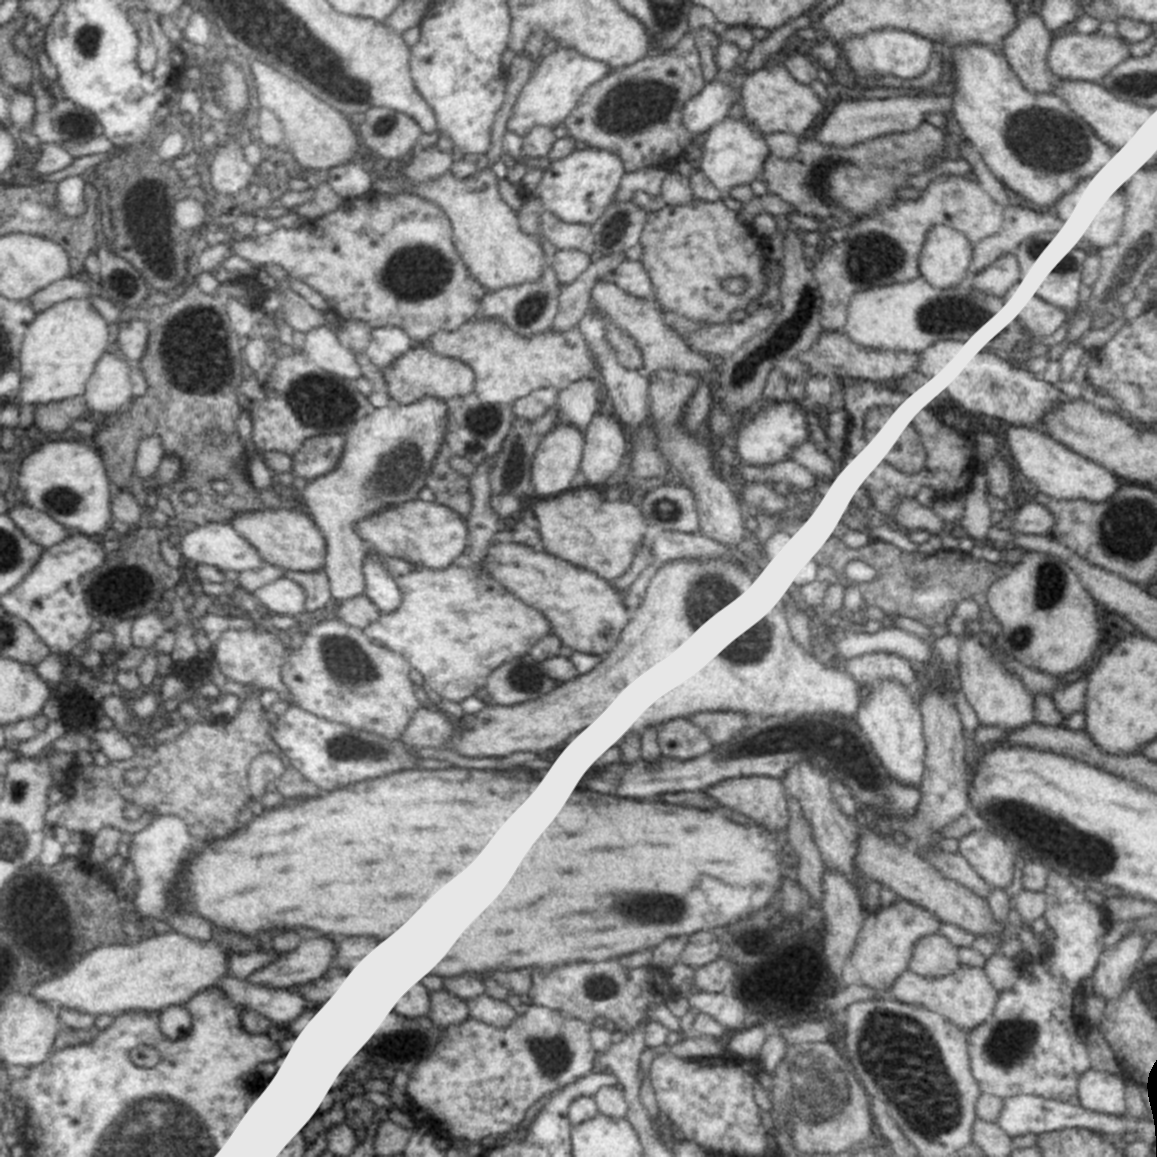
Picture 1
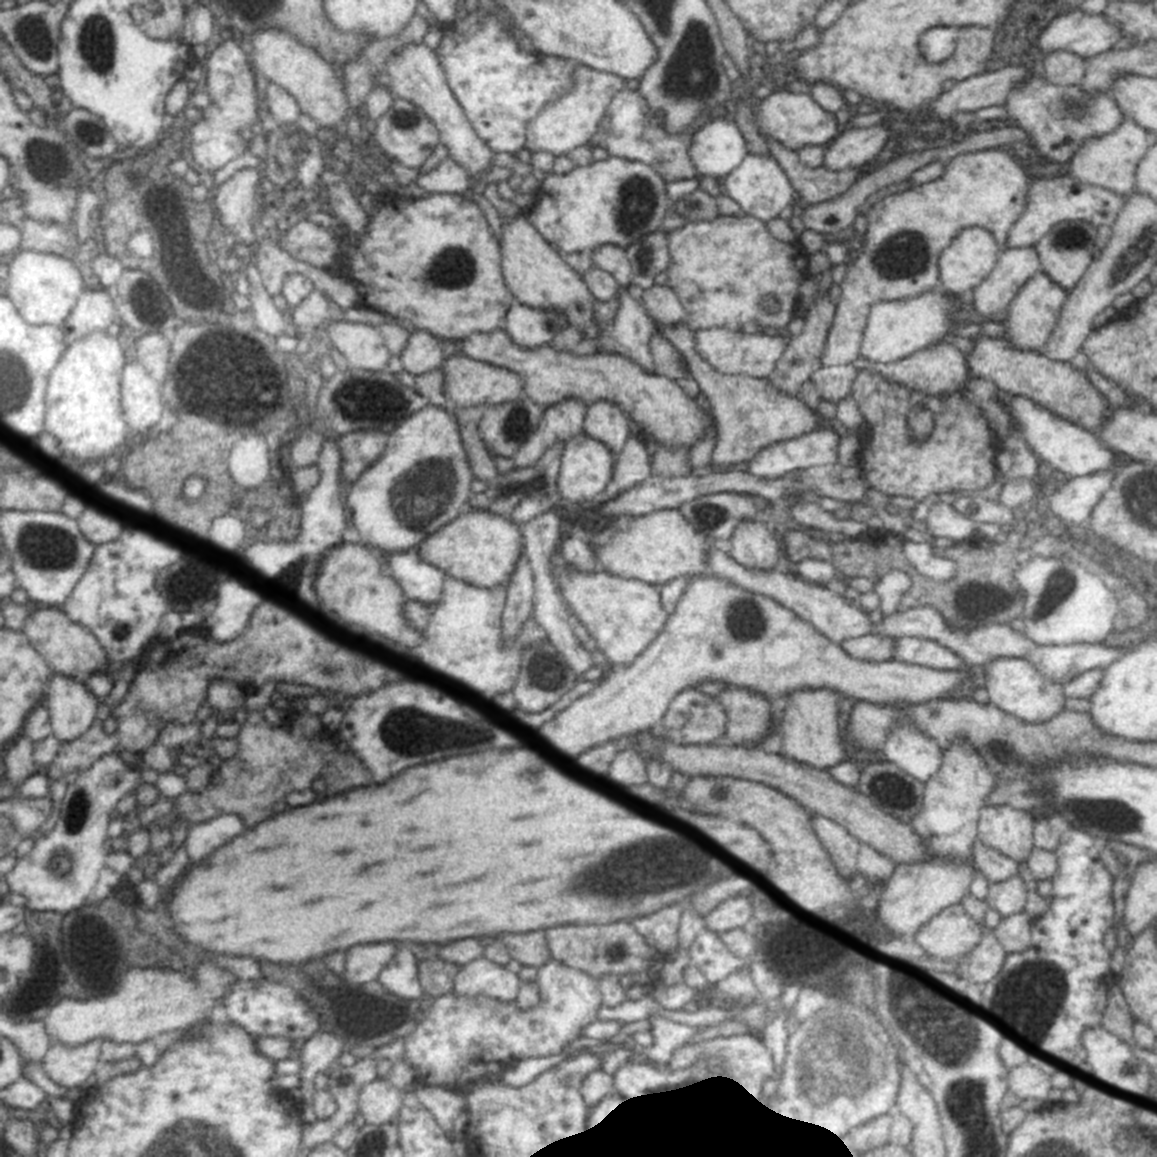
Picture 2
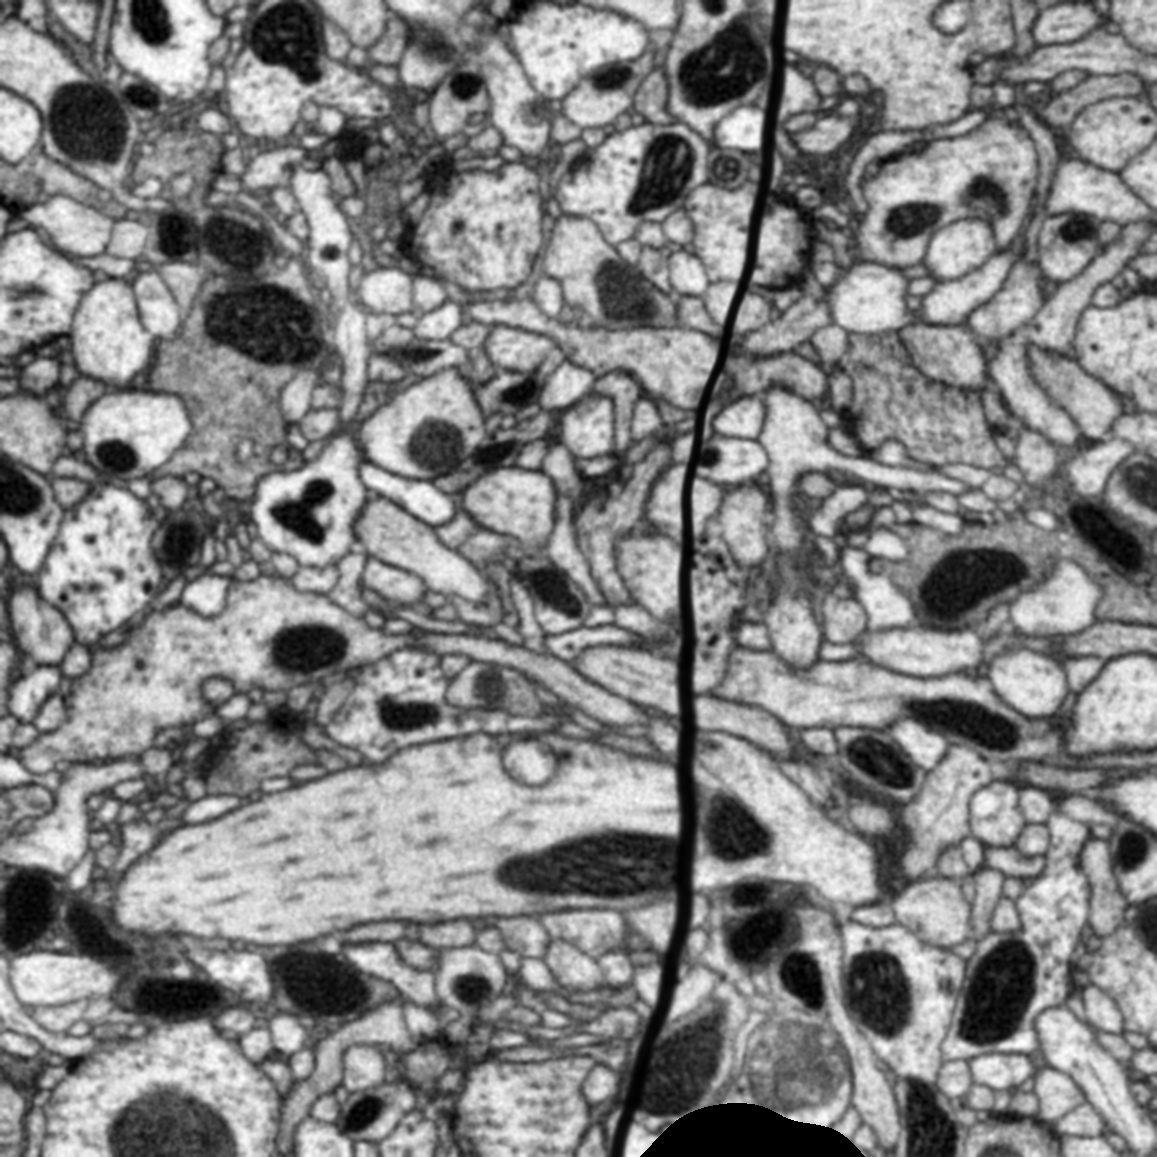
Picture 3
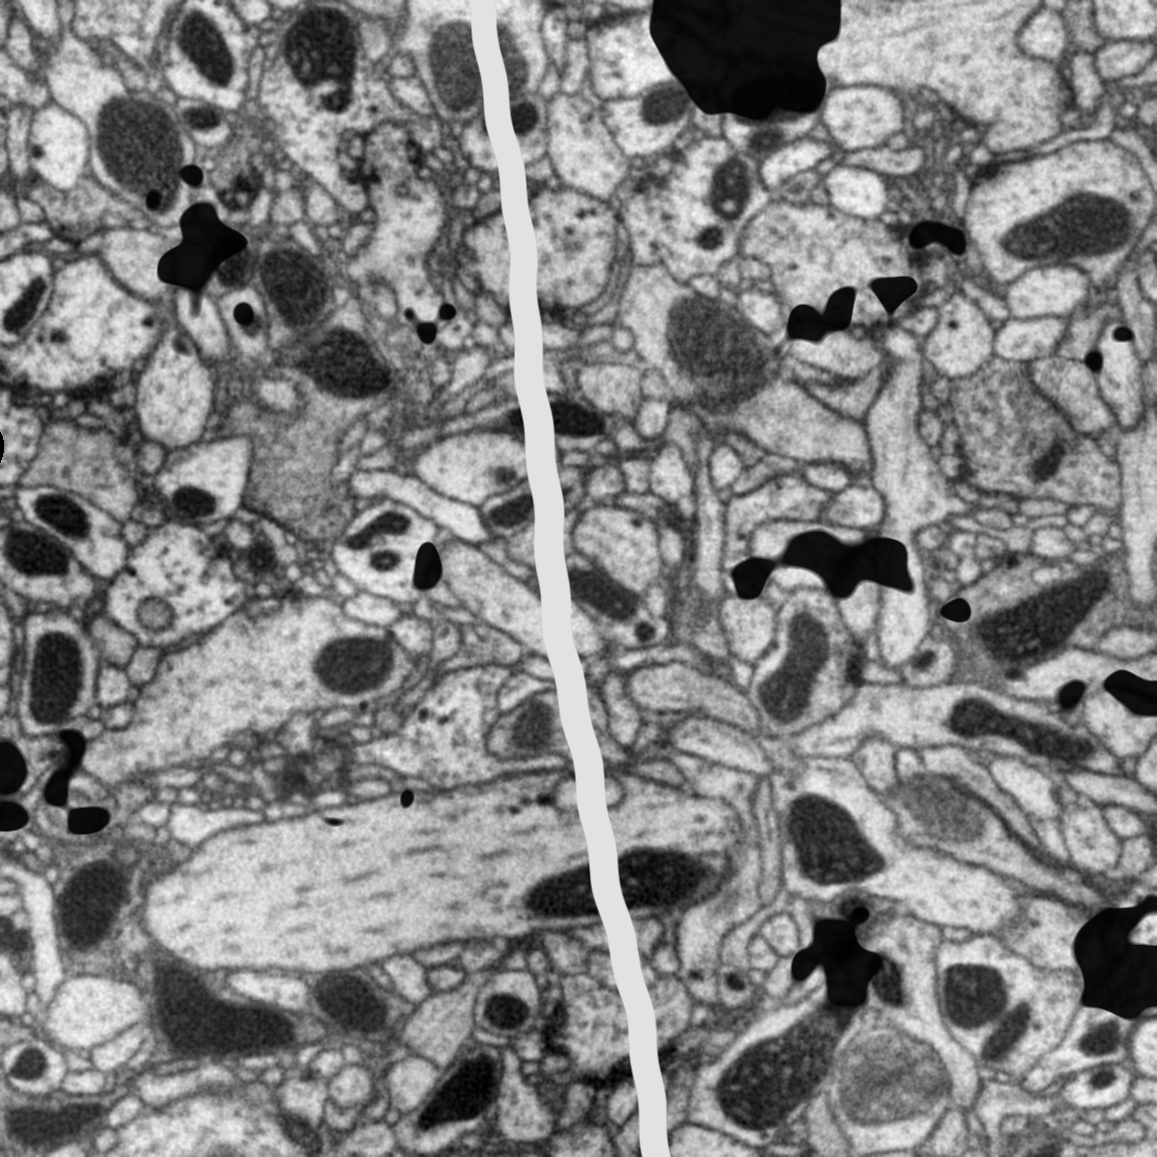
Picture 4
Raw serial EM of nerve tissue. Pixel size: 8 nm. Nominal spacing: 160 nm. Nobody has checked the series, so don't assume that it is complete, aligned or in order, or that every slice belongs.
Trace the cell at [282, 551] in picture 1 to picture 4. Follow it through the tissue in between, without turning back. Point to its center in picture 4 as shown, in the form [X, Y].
[496, 598]

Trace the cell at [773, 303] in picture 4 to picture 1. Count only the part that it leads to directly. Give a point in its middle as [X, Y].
[631, 276]

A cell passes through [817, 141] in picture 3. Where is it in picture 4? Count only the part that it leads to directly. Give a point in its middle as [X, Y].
[887, 163]

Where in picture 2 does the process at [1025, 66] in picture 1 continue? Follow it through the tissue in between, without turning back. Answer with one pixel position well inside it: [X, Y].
[1062, 69]

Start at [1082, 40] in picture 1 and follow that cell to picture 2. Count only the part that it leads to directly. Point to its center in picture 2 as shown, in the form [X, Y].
[1087, 36]

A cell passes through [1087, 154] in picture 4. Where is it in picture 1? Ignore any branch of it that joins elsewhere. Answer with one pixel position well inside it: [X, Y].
[883, 249]

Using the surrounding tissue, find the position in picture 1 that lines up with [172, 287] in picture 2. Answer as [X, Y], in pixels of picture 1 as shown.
[149, 280]

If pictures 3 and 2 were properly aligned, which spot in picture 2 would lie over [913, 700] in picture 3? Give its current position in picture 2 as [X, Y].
[919, 734]

